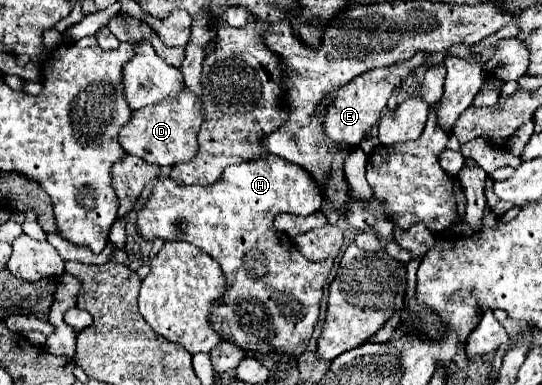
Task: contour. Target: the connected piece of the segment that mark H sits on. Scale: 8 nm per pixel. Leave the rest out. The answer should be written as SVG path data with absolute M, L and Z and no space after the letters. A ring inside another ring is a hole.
M270 154L256 162L228 166L222 178L210 186L178 186L170 178L158 178L150 198L146 200L146 206L138 212L138 232L146 240L186 240L202 248L222 266L228 288L224 304L214 310L210 320L214 328L224 336L224 340L232 340L246 352L288 352L300 356L306 350L318 322L318 310L324 294L324 284L332 270L332 260L306 260L296 250L290 236L278 232L273 222L278 212L312 214L320 210L320 204L322 194L318 192L318 184L310 178L310 174L306 174L300 166L292 162ZM176 222L182 222L182 234L174 232Z

